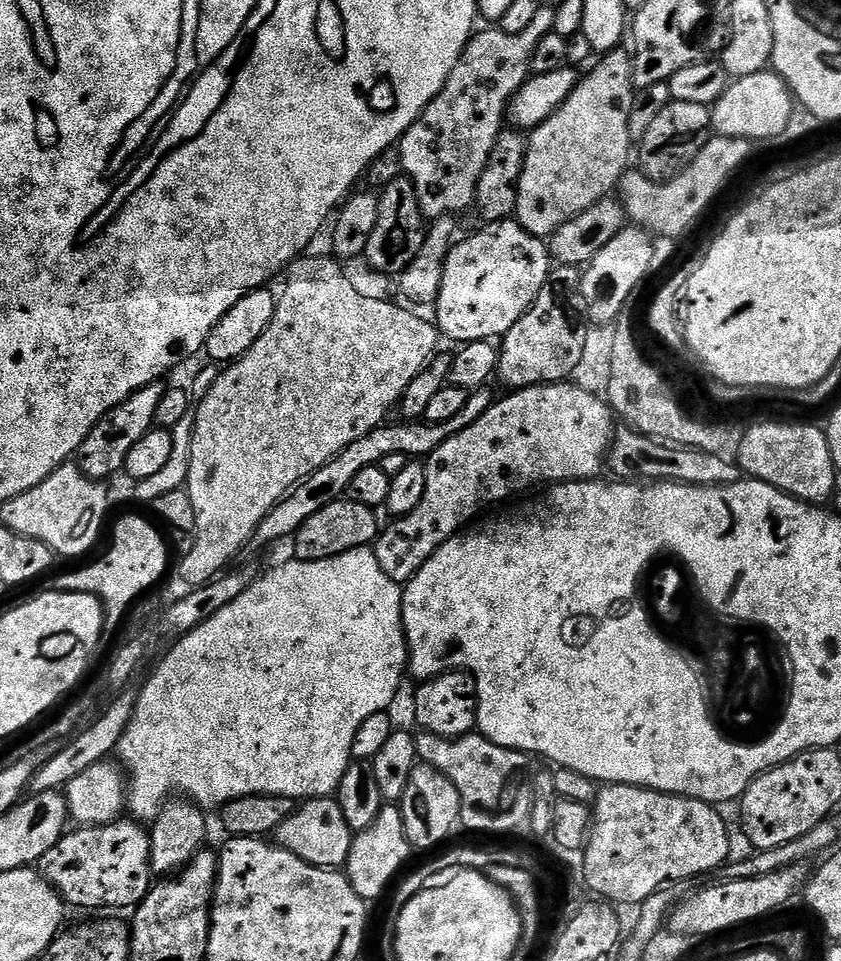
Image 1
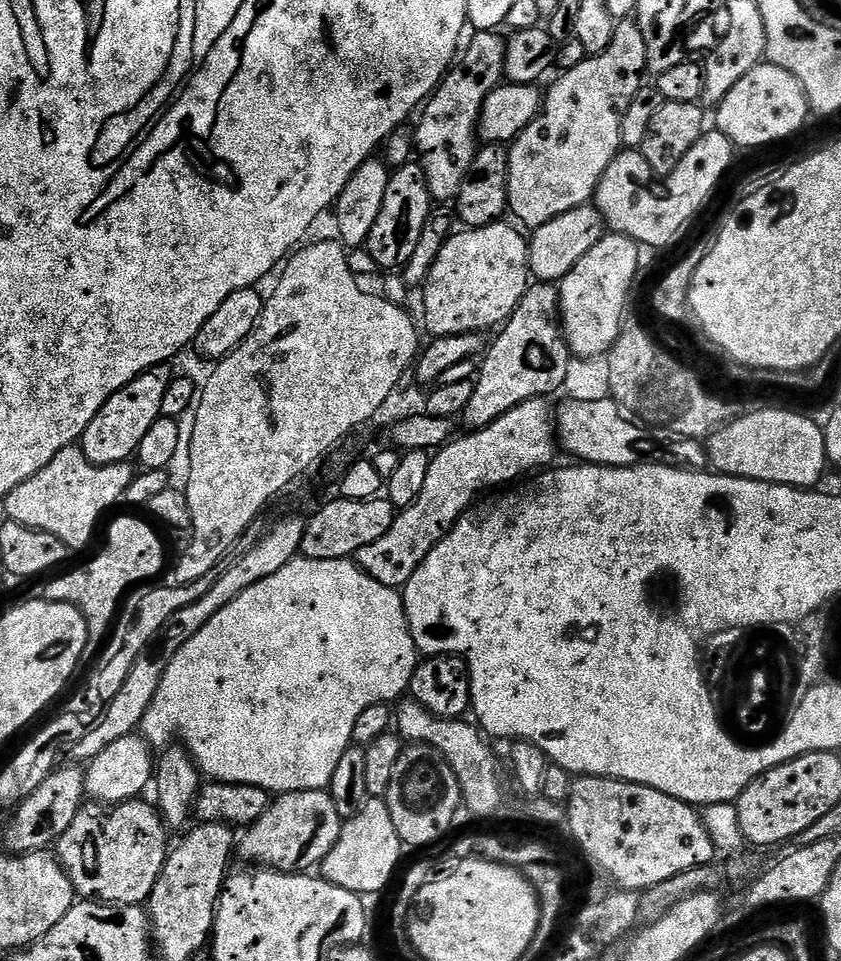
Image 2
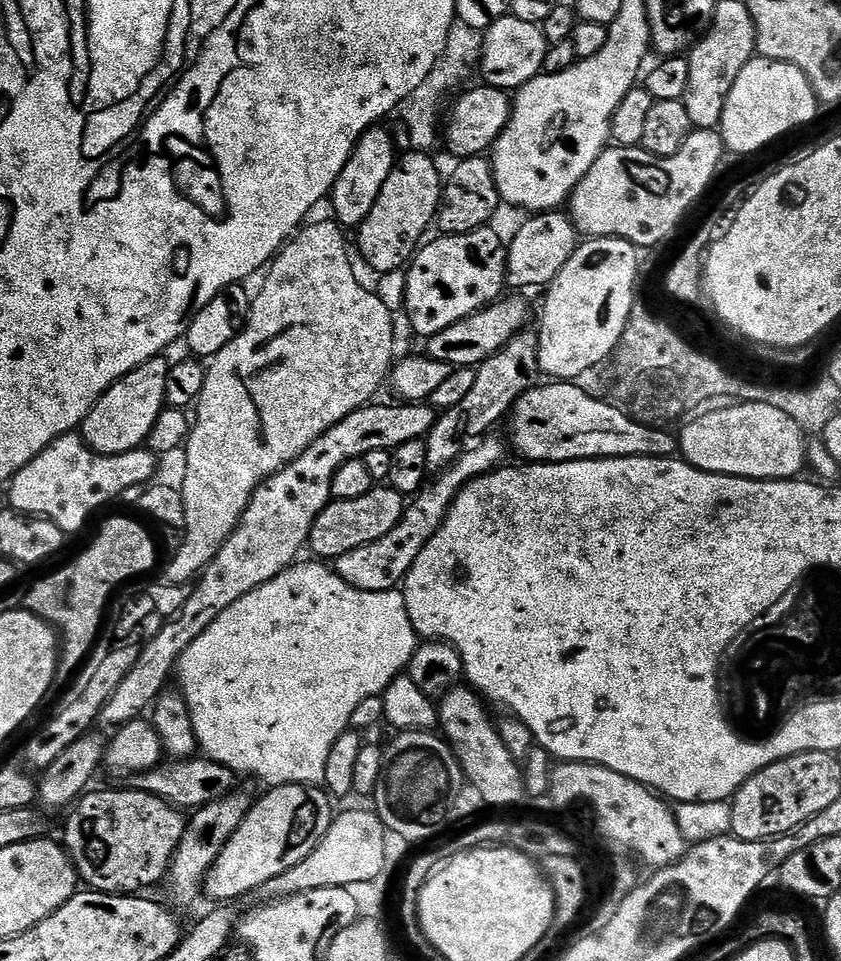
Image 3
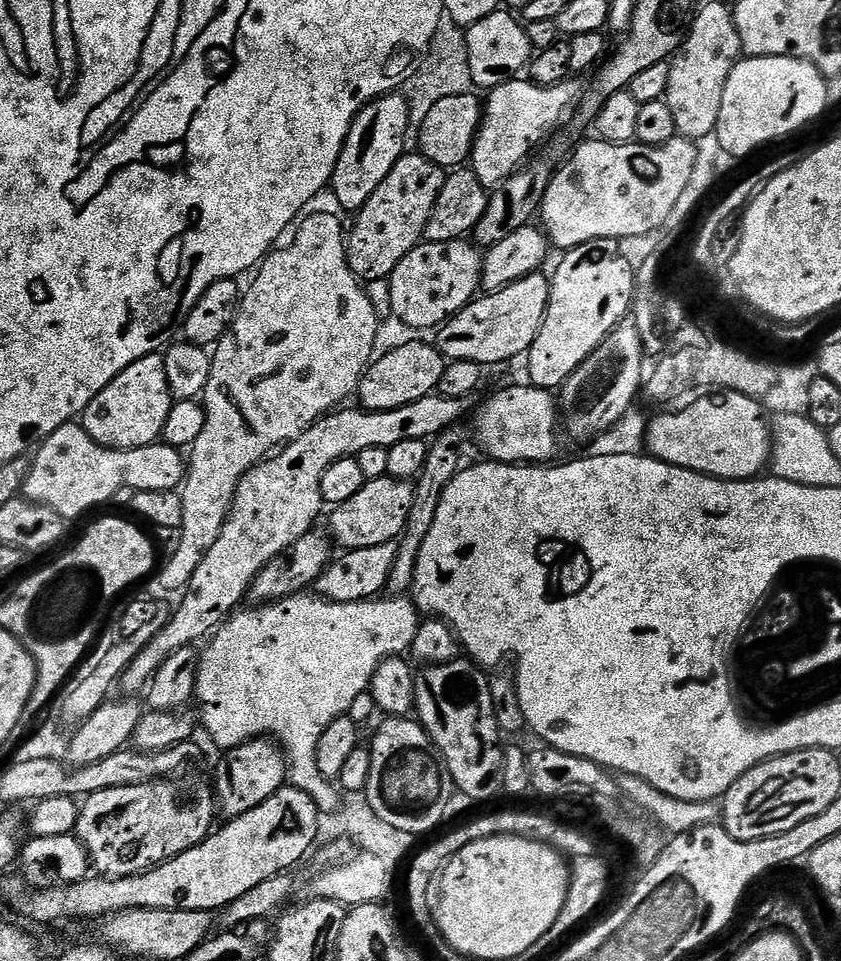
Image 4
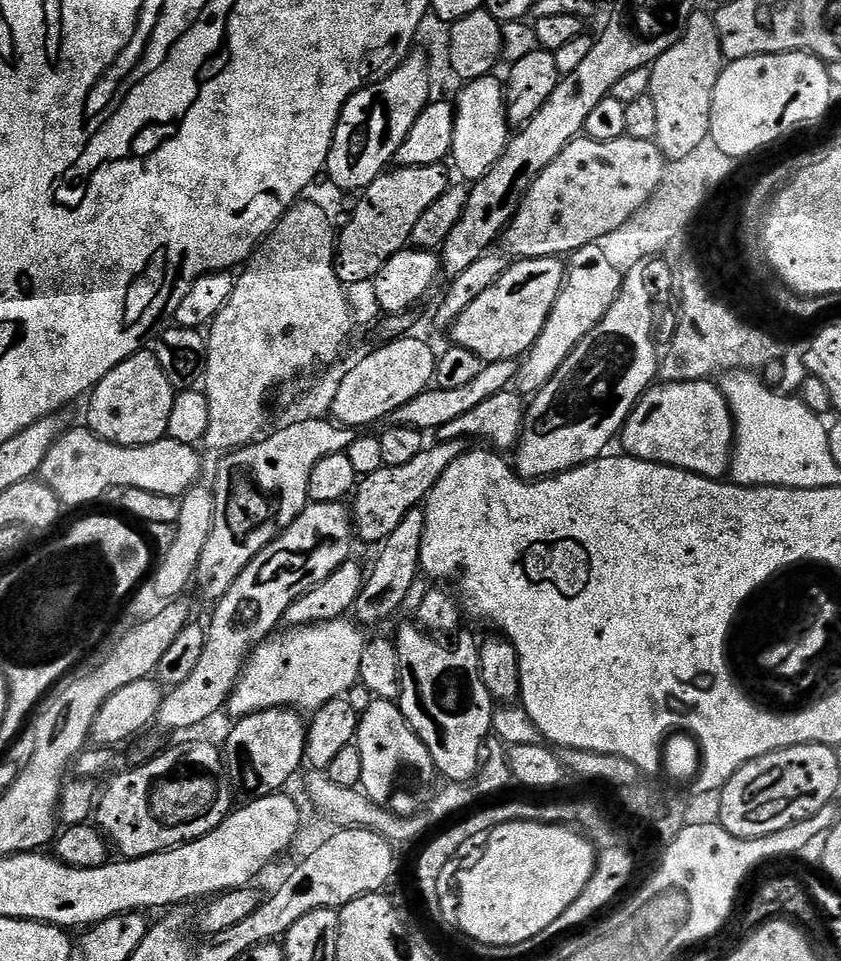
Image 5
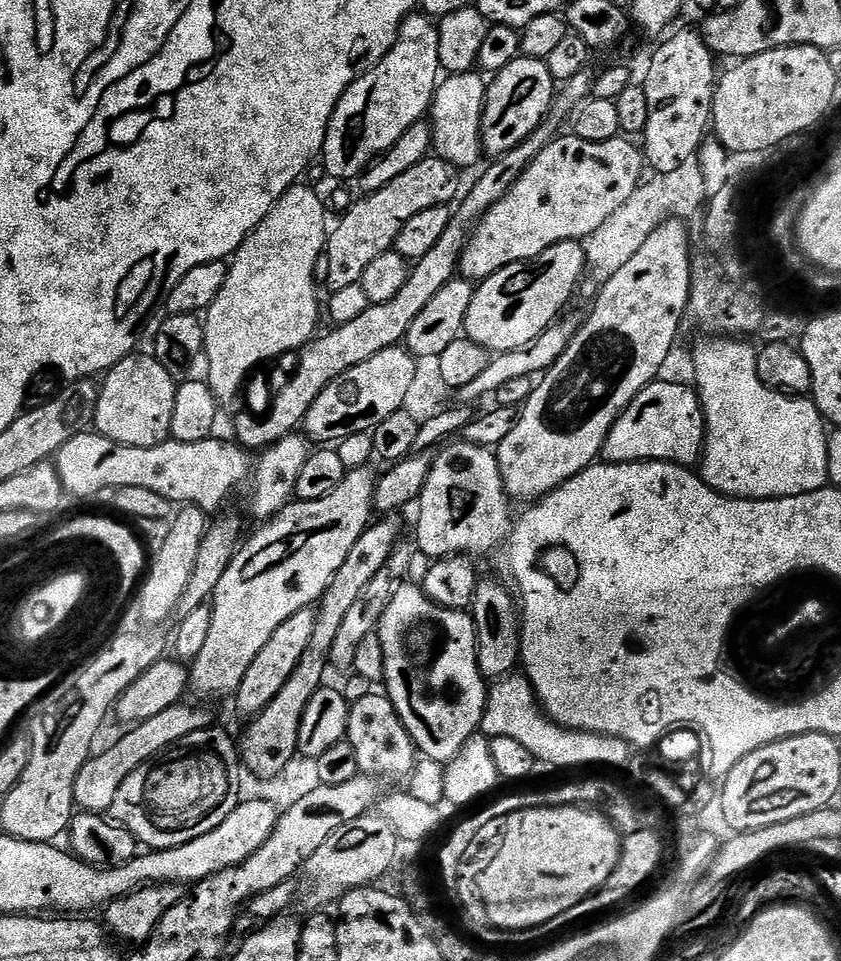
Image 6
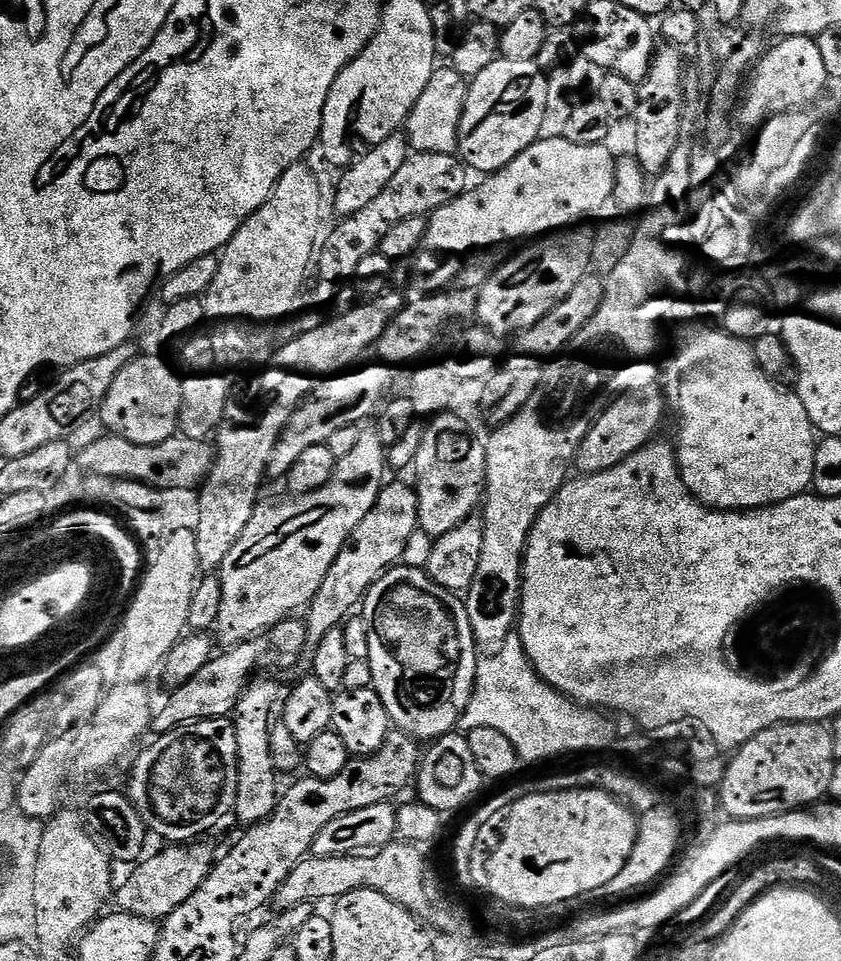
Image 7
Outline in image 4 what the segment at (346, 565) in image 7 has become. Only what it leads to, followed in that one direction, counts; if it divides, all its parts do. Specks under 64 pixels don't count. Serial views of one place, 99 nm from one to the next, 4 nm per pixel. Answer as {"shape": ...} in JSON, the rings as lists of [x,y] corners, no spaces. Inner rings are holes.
{"shape":[[[271,738],[248,740],[242,746],[227,749],[221,756],[224,757],[216,768],[214,795],[219,815],[225,821],[254,810],[254,806],[262,806],[262,802],[285,787],[288,780],[288,761],[284,750]]]}

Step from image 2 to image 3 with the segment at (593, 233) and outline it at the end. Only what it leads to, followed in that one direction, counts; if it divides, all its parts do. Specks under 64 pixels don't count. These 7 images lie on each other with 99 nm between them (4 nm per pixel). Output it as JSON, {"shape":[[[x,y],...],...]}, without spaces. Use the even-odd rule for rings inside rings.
{"shape":[[[563,211],[541,212],[527,217],[528,221],[517,230],[506,244],[508,274],[506,284],[511,288],[543,289],[555,278],[578,245],[576,225]]]}

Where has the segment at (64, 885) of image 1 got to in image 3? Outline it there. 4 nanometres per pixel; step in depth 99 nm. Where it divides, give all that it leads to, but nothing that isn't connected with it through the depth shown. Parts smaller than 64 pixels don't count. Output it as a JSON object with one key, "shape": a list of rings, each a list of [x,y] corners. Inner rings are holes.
{"shape":[[[121,786],[117,792],[91,792],[81,796],[75,807],[67,813],[68,825],[64,828],[62,839],[63,847],[76,865],[77,877],[83,883],[85,880],[89,889],[113,894],[136,894],[144,890],[140,888],[148,888],[159,880],[161,883],[168,875],[168,865],[172,863],[176,847],[182,842],[185,813],[162,798],[145,792],[133,792],[127,786]]]}

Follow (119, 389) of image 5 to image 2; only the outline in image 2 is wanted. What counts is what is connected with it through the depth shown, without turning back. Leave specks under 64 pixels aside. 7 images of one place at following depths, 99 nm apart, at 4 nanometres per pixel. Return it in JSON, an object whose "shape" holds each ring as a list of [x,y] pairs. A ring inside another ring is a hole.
{"shape":[[[159,364],[146,370],[134,382],[122,386],[122,390],[115,392],[94,414],[94,422],[86,426],[83,436],[78,441],[78,447],[84,451],[84,457],[92,464],[123,464],[135,457],[143,436],[159,420],[162,410],[162,397],[166,394],[166,386],[174,378],[168,364]]]}

